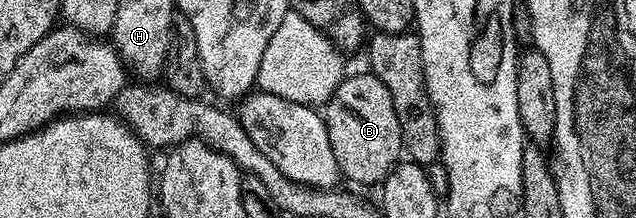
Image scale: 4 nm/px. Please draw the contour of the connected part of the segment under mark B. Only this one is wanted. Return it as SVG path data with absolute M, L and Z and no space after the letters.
M370 73L348 74L329 97L322 116L327 122L329 145L333 145L340 176L355 183L382 184L404 154L397 109L393 109L393 97L389 97L383 82Z

